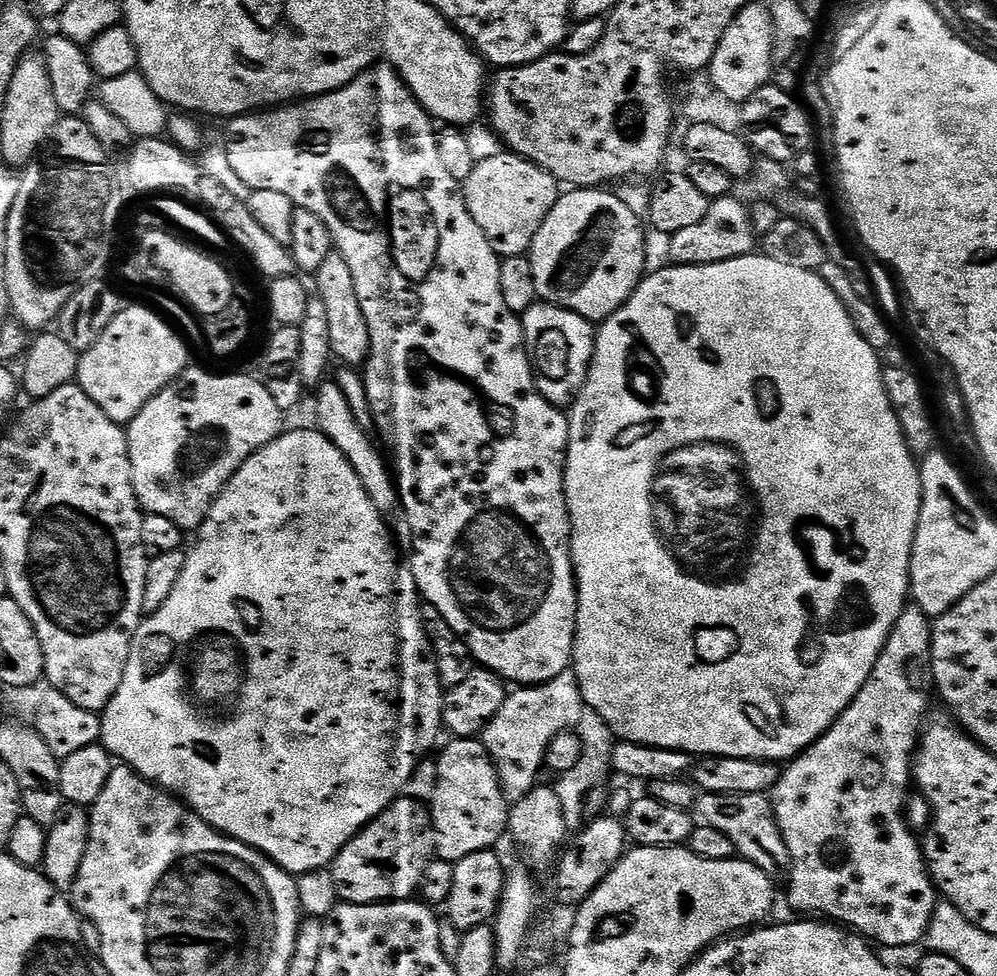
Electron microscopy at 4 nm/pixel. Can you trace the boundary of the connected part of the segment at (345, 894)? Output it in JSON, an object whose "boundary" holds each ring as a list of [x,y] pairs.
{"boundary":[[[401,798],[346,845],[330,865],[340,900],[349,904],[382,904],[410,900],[417,894],[428,867],[438,856],[431,811],[423,803]]]}

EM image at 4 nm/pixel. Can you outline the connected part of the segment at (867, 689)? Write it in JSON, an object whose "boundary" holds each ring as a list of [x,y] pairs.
{"boundary":[[[908,606],[905,607],[899,622],[896,623],[896,629],[888,637],[888,645],[880,655],[871,678],[864,684],[864,688],[856,696],[851,707],[847,708],[839,720],[811,748],[800,753],[781,771],[780,781],[776,783],[776,787],[770,793],[772,809],[776,811],[776,821],[788,847],[790,873],[792,872],[792,885],[788,888],[788,900],[800,911],[797,913],[820,914],[816,912],[825,912],[828,915],[825,917],[829,921],[839,922],[841,925],[855,930],[869,941],[875,942],[877,945],[879,945],[878,943],[885,944],[888,948],[908,948],[911,944],[918,943],[920,939],[923,941],[927,937],[932,917],[936,915],[938,907],[938,889],[933,884],[928,870],[925,849],[922,844],[920,848],[915,834],[908,829],[908,824],[904,821],[904,803],[908,800],[908,783],[911,785],[914,780],[914,757],[917,755],[918,741],[921,739],[922,729],[925,727],[924,715],[928,712],[928,699],[931,696],[934,696],[932,624],[928,615],[920,608]]]}

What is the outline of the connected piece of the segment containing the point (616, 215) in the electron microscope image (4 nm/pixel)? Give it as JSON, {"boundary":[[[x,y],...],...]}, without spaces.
{"boundary":[[[572,188],[565,191],[557,200],[550,214],[542,222],[530,249],[530,259],[534,270],[536,295],[541,301],[555,304],[577,312],[582,318],[593,322],[608,319],[604,313],[604,262],[608,248],[632,248],[632,252],[646,254],[644,232],[640,229],[641,217],[630,210],[624,198],[611,196],[608,190],[591,188]]]}

